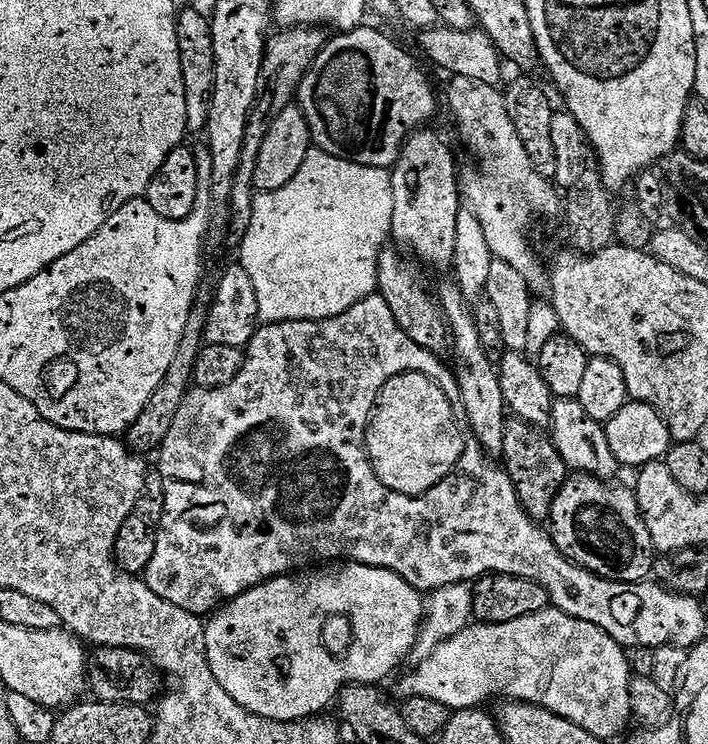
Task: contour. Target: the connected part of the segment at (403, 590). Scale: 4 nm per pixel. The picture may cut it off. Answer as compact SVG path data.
M353 563L341 568L344 568L341 572L328 572L325 576L308 576L312 574L276 576L264 584L246 590L241 596L235 596L233 600L227 601L207 621L204 630L204 654L208 657L208 668L214 674L216 681L226 690L226 694L230 694L230 698L241 704L246 711L253 712L255 716L261 716L267 720L285 722L299 722L319 717L323 713L320 711L328 703L332 704L340 691L348 684L379 685L379 680L386 679L399 666L400 660L410 656L420 631L420 622L424 617L425 597L417 589L411 588L401 576L385 568L371 568Z

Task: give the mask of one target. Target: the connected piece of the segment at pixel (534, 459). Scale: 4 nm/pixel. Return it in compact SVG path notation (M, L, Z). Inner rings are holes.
M512 418L507 421L502 460L508 463L506 471L516 488L525 514L537 522L547 521L552 515L554 498L566 479L566 465L558 450L546 439L543 431L523 420Z

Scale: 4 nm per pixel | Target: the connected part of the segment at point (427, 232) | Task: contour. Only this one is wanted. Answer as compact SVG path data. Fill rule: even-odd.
M417 130L409 135L400 149L400 157L391 169L390 236L401 244L399 247L405 253L413 252L417 261L425 260L436 268L451 269L456 259L456 213L462 206L458 171L451 150L440 141L438 133L428 131Z

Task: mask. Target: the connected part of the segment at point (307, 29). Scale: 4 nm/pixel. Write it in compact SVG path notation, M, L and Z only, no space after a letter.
M292 26L281 29L280 33L271 35L265 41L258 90L255 92L255 102L245 111L244 128L241 129L245 143L260 143L263 136L265 136L269 123L268 117L291 103L300 87L301 78L327 43L328 36L323 32L325 32L323 29L316 26Z

